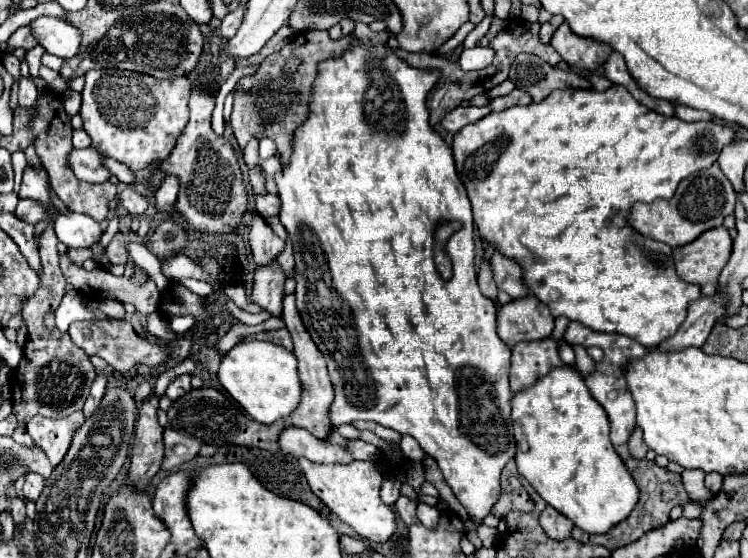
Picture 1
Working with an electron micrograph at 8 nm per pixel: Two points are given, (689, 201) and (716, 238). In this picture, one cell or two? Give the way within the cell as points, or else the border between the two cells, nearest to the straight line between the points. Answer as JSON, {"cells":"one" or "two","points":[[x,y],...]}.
{"cells":"two","points":[[673,248],[688,245],[688,243],[697,239],[702,233],[722,226]]}

